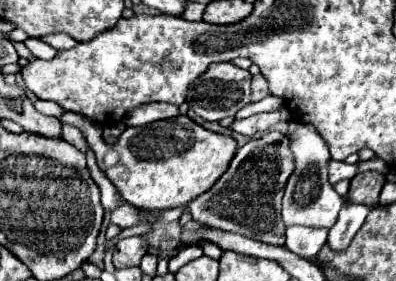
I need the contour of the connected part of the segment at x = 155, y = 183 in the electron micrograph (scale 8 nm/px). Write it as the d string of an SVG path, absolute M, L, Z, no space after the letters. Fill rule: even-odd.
M186 115L154 125L128 127L114 145L106 145L104 139L100 139L100 129L86 125L84 117L80 119L78 129L94 149L100 171L130 205L144 211L166 211L182 207L192 201L192 197L208 191L234 157L236 141L232 137L206 131Z

